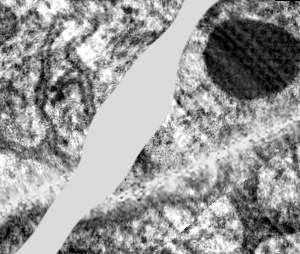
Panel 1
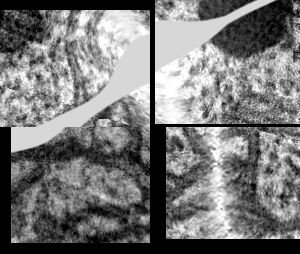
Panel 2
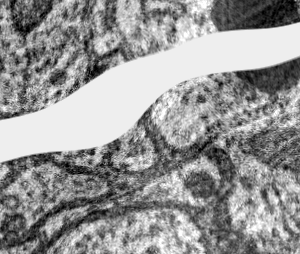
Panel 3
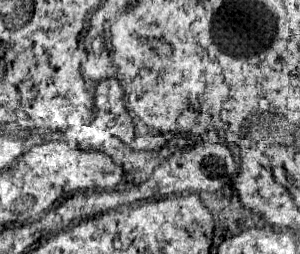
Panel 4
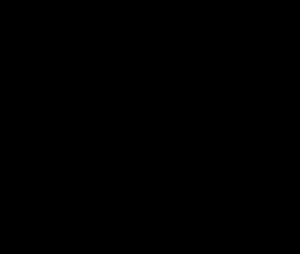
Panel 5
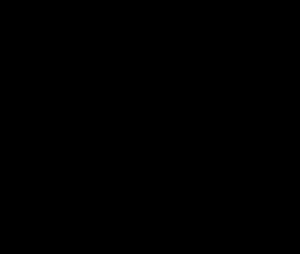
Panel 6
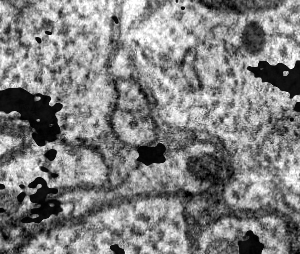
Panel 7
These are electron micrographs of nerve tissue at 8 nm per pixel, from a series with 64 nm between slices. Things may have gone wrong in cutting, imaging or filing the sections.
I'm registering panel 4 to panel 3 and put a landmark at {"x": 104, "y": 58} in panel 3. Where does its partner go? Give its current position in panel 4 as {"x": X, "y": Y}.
{"x": 98, "y": 86}

